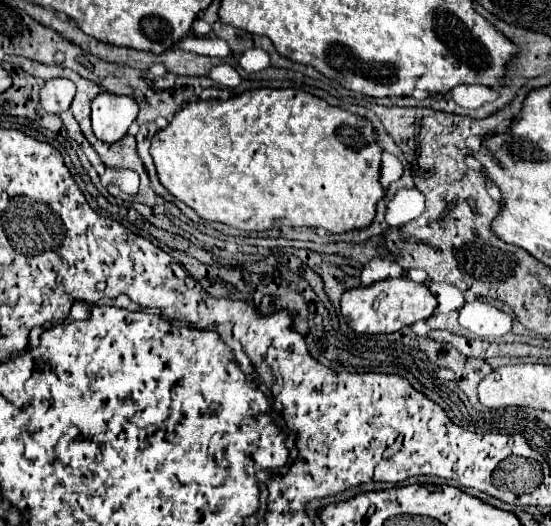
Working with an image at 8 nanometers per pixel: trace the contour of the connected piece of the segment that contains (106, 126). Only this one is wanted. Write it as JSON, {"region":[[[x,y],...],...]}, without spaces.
{"region":[[[100,92],[92,102],[92,128],[102,142],[118,142],[138,116],[138,104],[130,96]]]}

